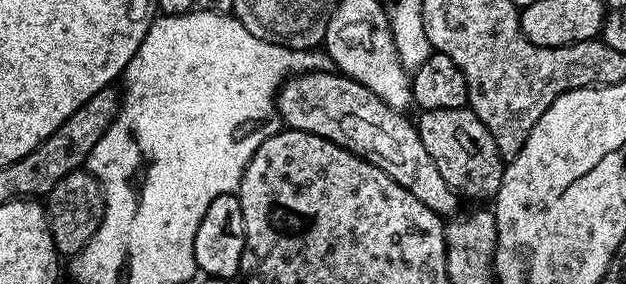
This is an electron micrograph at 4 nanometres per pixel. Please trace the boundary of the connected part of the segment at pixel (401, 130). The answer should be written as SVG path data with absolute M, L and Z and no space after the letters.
M332 69L309 71L285 82L276 97L276 109L291 130L322 137L382 169L395 183L402 185L402 189L414 193L434 214L441 217L457 214L457 192L442 181L442 173L438 173L438 165L434 165L430 153L426 153L426 145L422 145L413 120L386 105L366 89L366 85Z

